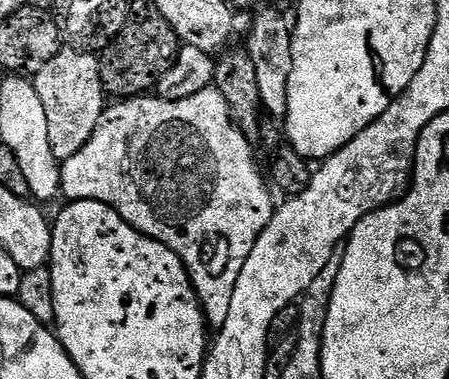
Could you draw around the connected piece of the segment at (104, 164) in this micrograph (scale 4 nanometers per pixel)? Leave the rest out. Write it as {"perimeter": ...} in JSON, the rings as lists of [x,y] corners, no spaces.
{"perimeter":[[[209,88],[205,91],[197,91],[197,95],[189,95],[189,99],[177,99],[176,101],[164,101],[158,95],[140,95],[130,99],[119,99],[108,104],[103,110],[101,119],[97,123],[97,131],[73,155],[73,159],[62,162],[63,184],[61,186],[62,196],[68,202],[73,201],[100,201],[111,206],[122,215],[139,233],[160,241],[165,247],[169,247],[181,259],[181,263],[187,269],[191,277],[191,285],[195,288],[195,294],[199,297],[199,305],[203,309],[203,315],[207,318],[207,324],[212,330],[217,331],[229,319],[229,303],[233,303],[233,287],[237,287],[237,275],[241,275],[241,267],[245,267],[245,259],[249,259],[249,251],[253,251],[253,243],[261,235],[261,231],[271,221],[277,208],[276,202],[271,202],[272,190],[263,186],[265,177],[259,174],[255,166],[255,155],[251,151],[248,136],[236,125],[231,118],[229,107],[217,88]]]}

